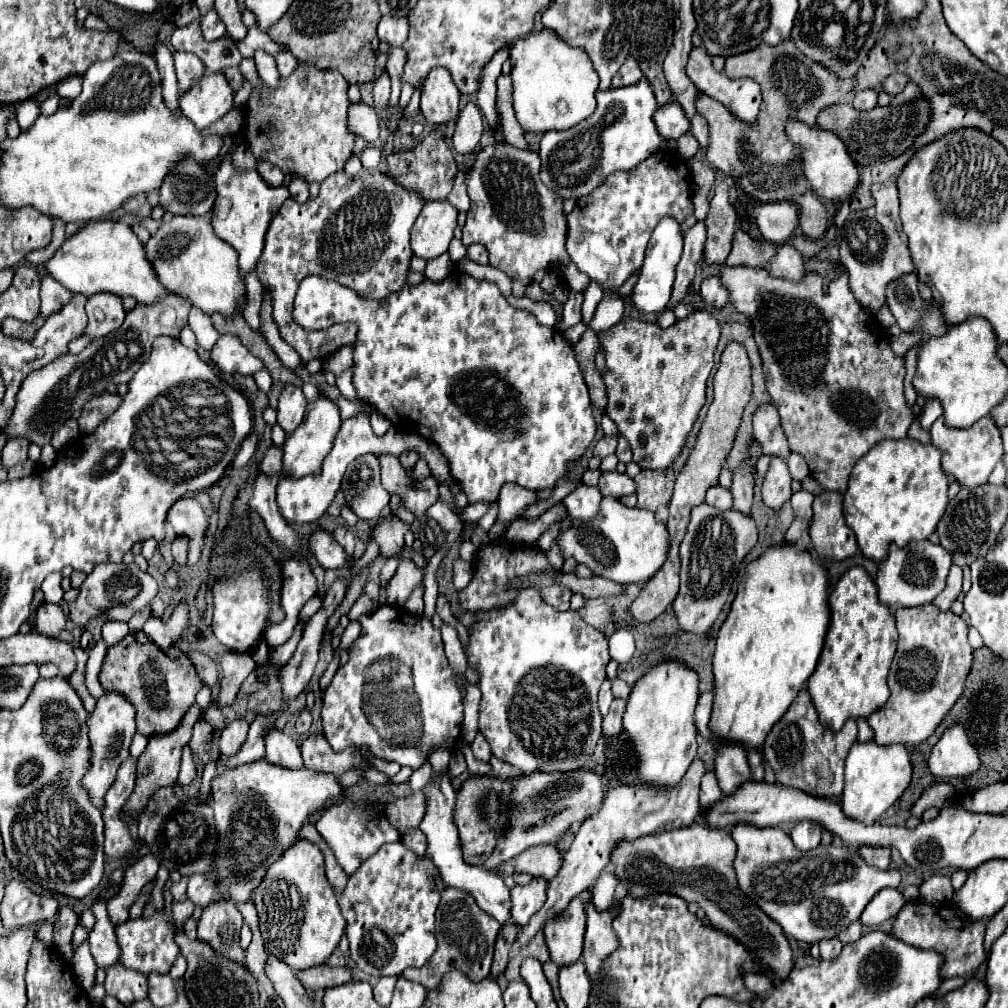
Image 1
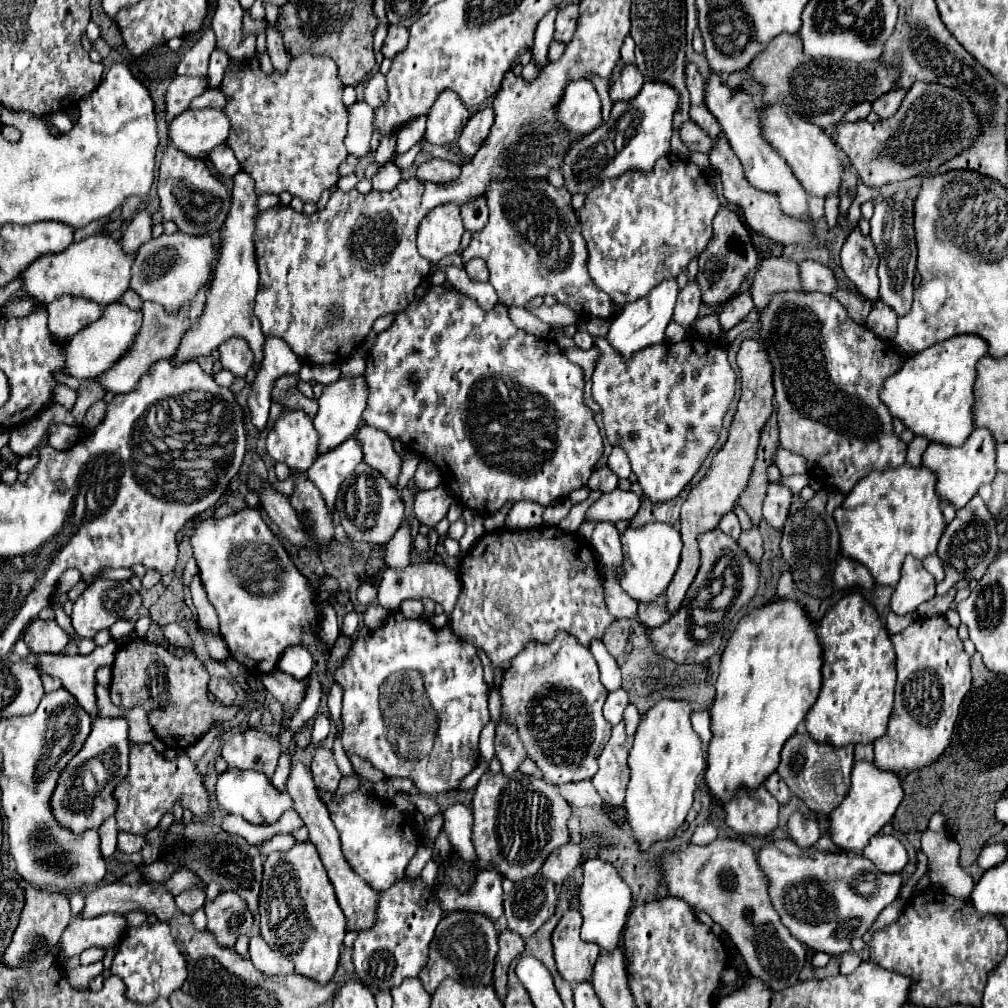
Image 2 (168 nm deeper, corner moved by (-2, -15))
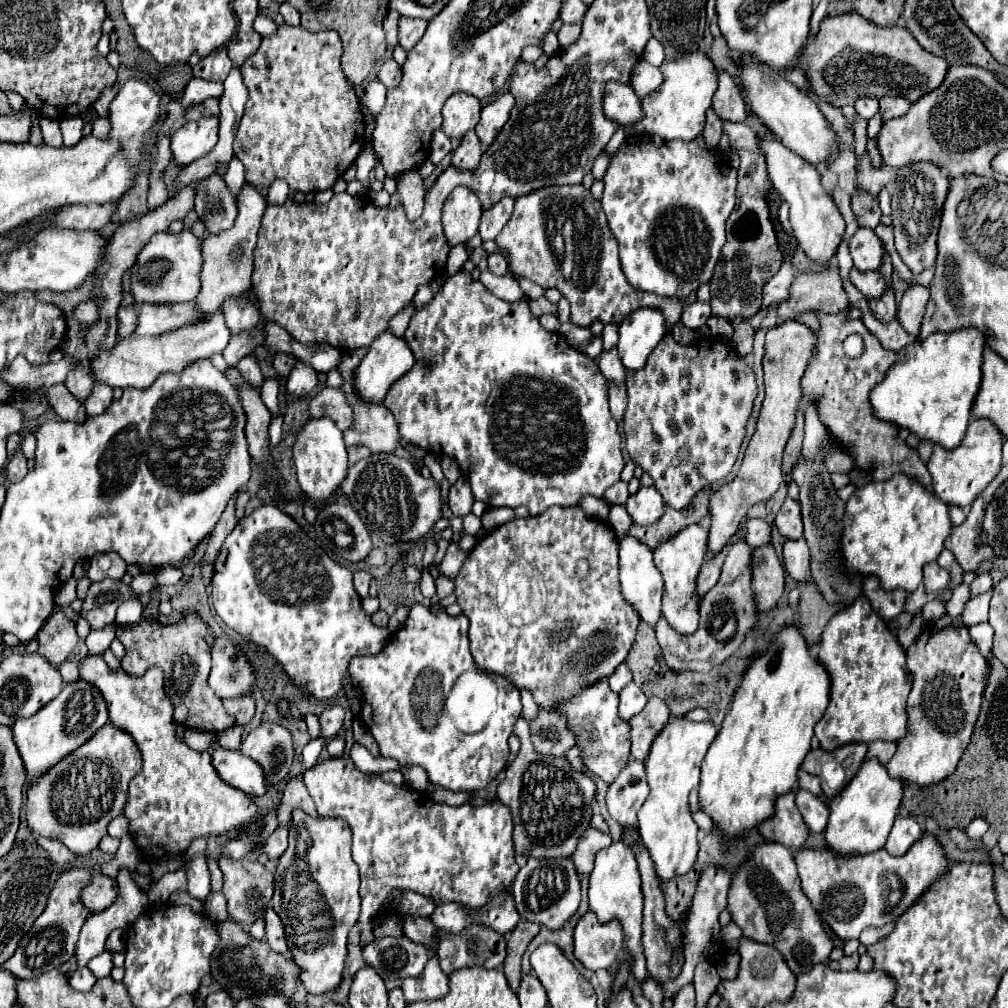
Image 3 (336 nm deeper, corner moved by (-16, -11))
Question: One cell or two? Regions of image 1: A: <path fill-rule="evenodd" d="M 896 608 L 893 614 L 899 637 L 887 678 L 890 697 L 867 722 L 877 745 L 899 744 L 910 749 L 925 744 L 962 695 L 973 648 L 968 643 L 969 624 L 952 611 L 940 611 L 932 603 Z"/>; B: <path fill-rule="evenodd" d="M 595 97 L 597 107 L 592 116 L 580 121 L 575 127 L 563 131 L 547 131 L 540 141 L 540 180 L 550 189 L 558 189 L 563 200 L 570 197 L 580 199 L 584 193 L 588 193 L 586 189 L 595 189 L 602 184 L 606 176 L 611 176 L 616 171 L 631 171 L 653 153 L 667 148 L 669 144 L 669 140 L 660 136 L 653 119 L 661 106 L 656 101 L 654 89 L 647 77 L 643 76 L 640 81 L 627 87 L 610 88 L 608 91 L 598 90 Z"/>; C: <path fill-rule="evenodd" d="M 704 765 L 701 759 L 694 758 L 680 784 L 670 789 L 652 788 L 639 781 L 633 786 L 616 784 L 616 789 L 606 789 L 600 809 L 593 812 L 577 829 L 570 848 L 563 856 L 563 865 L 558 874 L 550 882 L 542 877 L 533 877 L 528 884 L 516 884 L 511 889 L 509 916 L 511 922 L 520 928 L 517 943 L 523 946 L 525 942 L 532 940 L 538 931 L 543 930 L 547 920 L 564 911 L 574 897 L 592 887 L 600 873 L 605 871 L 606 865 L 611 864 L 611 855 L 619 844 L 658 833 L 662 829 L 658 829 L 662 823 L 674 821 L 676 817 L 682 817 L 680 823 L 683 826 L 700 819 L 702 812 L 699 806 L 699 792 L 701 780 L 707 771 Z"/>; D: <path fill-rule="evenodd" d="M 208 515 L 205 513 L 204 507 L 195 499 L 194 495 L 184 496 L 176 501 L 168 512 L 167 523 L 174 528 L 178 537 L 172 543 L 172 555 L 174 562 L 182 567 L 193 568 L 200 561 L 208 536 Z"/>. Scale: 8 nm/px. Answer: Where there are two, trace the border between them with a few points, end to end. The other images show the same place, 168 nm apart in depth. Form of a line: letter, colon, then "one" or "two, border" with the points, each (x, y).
A: one
B: one
C: two, border (548, 882), (543, 904), (520, 929)
D: two, border (178, 536), (181, 536), (186, 541), (186, 565)

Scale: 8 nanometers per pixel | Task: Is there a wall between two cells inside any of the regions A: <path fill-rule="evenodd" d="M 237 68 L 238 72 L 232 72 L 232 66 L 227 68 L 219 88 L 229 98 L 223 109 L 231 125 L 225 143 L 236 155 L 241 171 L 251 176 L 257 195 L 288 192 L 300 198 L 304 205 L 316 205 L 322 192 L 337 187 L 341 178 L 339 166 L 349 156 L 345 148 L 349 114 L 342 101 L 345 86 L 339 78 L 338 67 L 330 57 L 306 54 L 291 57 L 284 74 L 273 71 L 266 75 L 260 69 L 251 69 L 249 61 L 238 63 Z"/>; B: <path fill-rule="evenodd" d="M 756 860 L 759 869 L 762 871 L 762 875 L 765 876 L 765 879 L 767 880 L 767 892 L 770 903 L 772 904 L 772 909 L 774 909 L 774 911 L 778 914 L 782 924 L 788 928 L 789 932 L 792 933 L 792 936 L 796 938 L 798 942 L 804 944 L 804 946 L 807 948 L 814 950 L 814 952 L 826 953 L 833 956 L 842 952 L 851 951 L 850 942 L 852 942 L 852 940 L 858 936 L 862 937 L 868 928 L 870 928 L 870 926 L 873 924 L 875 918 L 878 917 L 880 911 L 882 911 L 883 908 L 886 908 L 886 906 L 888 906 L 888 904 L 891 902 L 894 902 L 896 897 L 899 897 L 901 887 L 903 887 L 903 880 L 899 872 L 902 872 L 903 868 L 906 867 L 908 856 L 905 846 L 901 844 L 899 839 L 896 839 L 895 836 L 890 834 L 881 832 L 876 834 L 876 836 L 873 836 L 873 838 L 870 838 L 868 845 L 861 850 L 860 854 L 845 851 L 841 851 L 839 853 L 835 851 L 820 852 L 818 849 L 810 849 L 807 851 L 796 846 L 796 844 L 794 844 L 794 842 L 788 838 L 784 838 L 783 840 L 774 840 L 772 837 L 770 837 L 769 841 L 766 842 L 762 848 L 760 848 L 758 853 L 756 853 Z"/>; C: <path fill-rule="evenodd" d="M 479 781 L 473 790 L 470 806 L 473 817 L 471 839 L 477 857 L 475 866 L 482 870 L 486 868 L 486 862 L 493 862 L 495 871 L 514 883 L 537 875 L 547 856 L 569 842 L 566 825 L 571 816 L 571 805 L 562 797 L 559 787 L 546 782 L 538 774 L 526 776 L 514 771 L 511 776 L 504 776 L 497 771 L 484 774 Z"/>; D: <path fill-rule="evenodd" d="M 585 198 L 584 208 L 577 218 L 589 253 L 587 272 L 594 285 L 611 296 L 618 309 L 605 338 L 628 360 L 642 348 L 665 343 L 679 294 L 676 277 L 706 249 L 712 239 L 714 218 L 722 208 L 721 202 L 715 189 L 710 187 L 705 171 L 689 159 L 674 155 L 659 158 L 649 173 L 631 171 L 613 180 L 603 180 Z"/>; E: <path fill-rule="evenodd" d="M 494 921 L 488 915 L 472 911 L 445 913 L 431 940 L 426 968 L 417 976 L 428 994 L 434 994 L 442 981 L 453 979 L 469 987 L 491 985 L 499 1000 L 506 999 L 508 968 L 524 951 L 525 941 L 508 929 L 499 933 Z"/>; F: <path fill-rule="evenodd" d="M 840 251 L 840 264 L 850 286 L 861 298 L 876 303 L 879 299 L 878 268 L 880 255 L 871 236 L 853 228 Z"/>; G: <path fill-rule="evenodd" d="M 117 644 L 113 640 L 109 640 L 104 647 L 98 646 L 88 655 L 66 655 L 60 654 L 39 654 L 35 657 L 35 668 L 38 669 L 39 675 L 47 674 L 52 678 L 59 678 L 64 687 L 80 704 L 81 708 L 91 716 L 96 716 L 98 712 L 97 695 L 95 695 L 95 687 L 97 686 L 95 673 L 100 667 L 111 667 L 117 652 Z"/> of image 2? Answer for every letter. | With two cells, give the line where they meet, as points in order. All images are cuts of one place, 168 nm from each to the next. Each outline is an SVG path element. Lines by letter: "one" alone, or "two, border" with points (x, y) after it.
A: one
B: two, border (859, 854), (886, 873), (898, 873)
C: one
D: two, border (675, 279), (673, 277), (662, 279), (644, 295), (626, 303), (618, 310)
E: two, border (499, 933), (494, 959), (491, 984)
F: one
G: one

